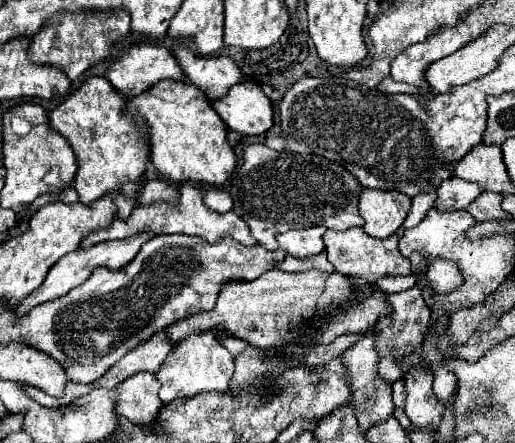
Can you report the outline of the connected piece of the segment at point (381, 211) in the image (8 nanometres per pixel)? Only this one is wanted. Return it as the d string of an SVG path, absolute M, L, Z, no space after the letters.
M362 189L360 215L364 217L364 231L376 239L386 239L404 223L410 213L410 197L400 191Z

